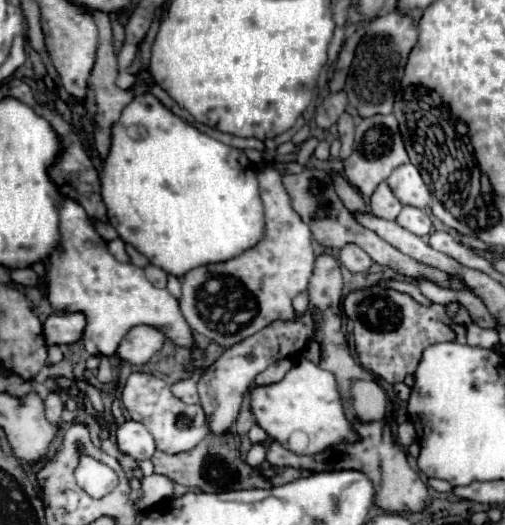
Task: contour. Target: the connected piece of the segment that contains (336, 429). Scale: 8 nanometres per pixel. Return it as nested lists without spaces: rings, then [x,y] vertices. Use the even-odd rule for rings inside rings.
[[[295,358],[293,368],[283,376],[281,382],[269,386],[257,386],[251,390],[251,408],[257,424],[279,444],[297,454],[319,454],[339,442],[357,442],[359,434],[351,430],[347,416],[343,412],[343,402],[339,398],[335,376],[313,362]],[[293,434],[303,434],[303,442],[293,444]]]

